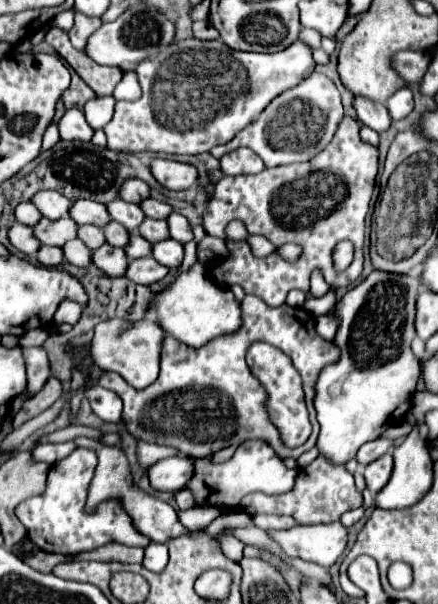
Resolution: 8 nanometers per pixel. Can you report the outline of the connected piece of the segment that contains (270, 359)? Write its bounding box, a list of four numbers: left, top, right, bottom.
[247,343,311,447]

